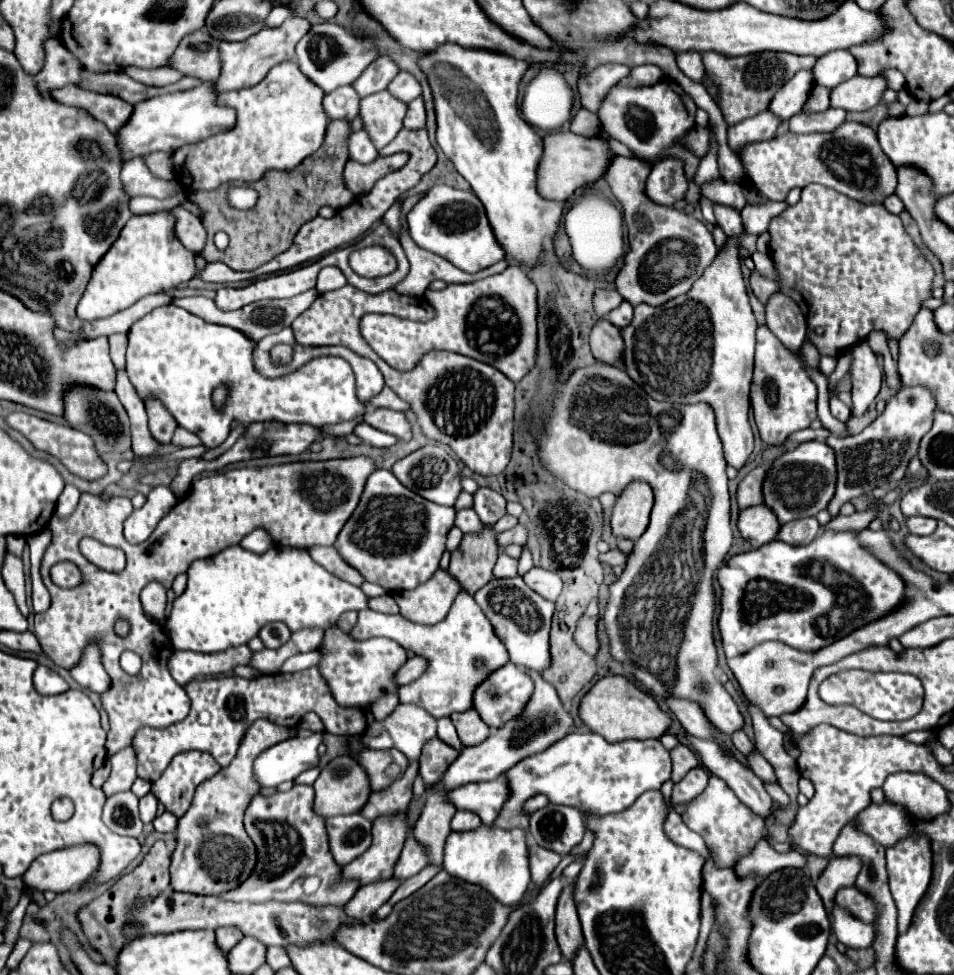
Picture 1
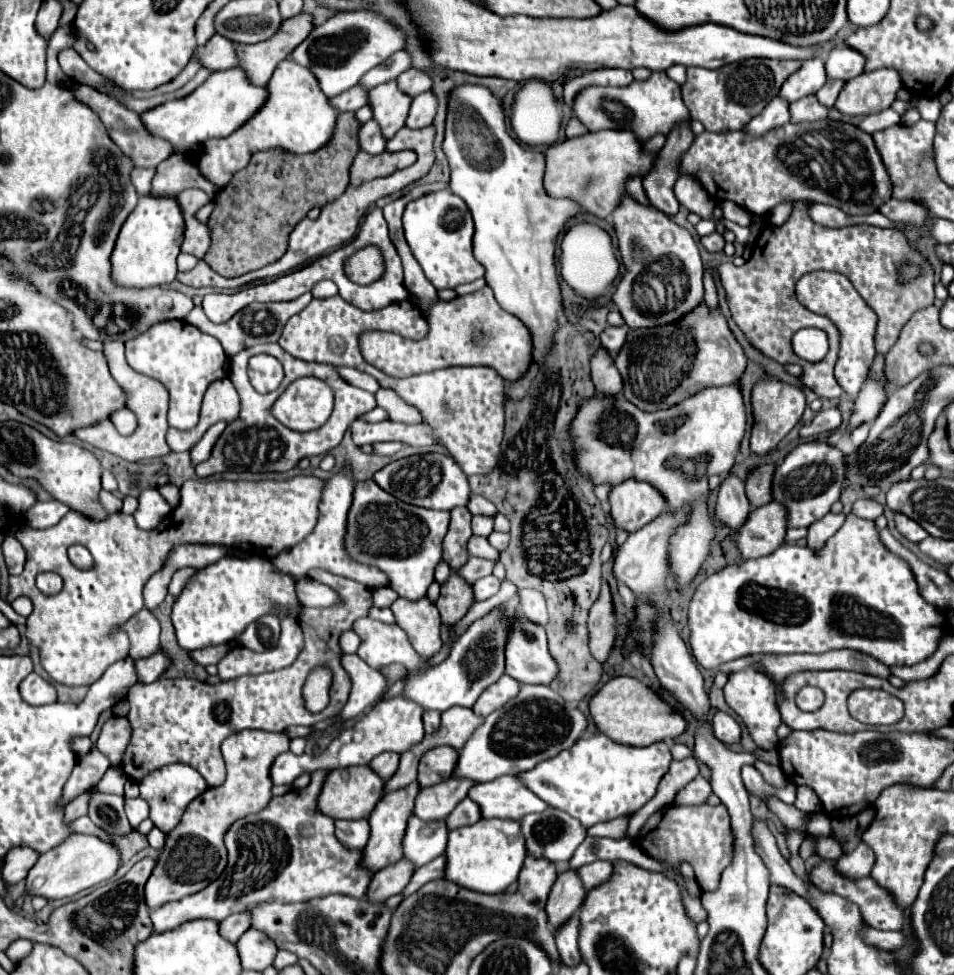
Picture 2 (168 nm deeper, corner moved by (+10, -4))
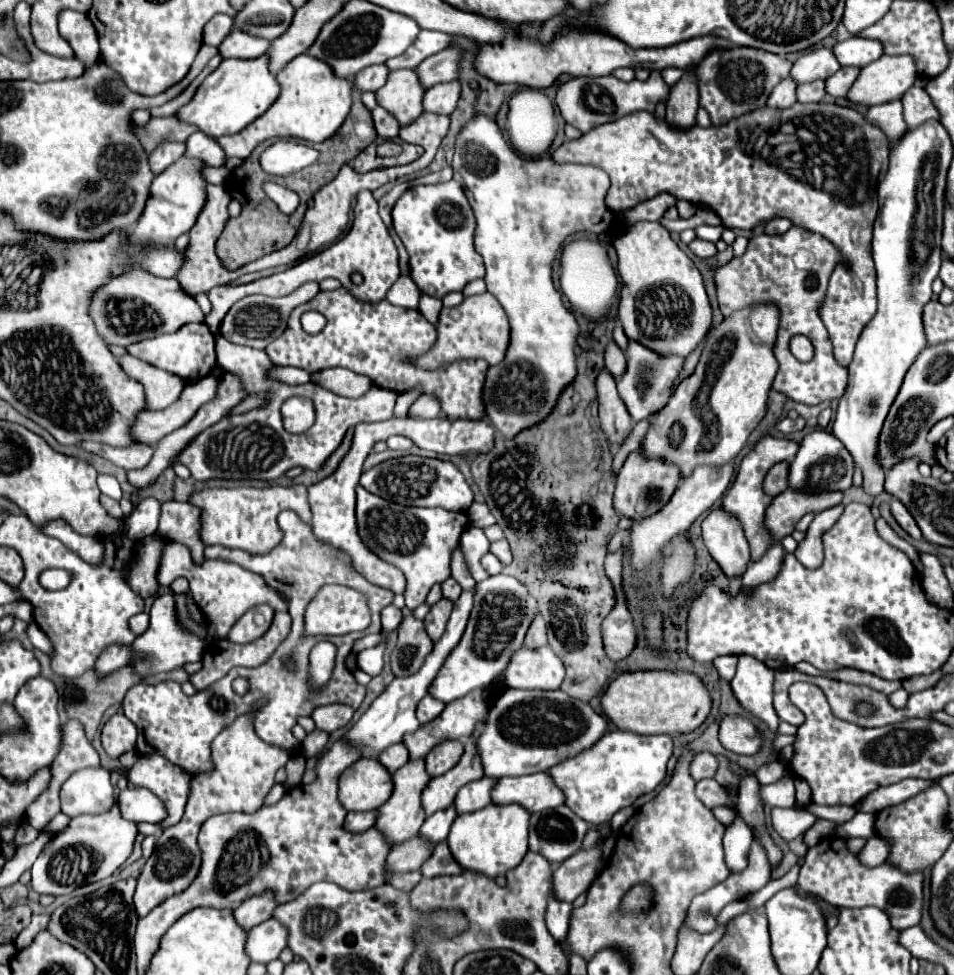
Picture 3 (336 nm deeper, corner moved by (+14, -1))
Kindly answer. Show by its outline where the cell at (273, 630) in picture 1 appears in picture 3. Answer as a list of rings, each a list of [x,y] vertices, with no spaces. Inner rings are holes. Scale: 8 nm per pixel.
[[[258,605],[258,609],[248,609],[230,629],[228,639],[234,643],[246,643],[262,637],[270,627],[274,617],[274,609],[268,605]]]

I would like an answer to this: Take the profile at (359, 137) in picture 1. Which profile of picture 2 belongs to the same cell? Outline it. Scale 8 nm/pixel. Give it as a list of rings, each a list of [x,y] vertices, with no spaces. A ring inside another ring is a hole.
[[[370,120],[370,122],[360,126],[360,130],[358,130],[358,144],[360,144],[360,150],[370,152],[370,154],[384,152],[386,140],[382,138],[380,128],[378,128],[378,124],[374,120]]]

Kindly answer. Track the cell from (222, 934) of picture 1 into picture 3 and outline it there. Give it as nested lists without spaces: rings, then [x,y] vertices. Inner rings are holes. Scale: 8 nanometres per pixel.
[[[264,891],[262,895],[254,895],[254,897],[246,899],[238,909],[234,909],[234,917],[248,931],[248,929],[268,921],[276,907],[278,907],[278,903],[274,901],[274,893]]]

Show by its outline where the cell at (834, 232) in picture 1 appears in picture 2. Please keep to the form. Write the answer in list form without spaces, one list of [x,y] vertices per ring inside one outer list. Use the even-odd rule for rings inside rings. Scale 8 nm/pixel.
[[[796,200],[790,218],[782,226],[762,226],[758,238],[752,244],[752,256],[742,268],[726,268],[726,264],[722,264],[718,266],[718,274],[728,294],[732,318],[748,336],[748,340],[780,364],[800,364],[804,368],[804,386],[814,390],[820,398],[840,398],[844,390],[834,378],[834,364],[838,356],[838,328],[834,328],[834,324],[830,324],[826,316],[814,314],[798,302],[794,286],[800,276],[814,270],[834,270],[844,274],[854,284],[864,302],[876,312],[878,328],[874,344],[880,354],[886,354],[896,344],[906,320],[910,320],[916,310],[922,310],[934,302],[934,272],[930,264],[920,262],[920,254],[910,246],[908,238],[902,236],[902,232],[870,224],[826,228],[810,218],[810,206],[812,202]],[[904,264],[920,268],[914,284],[898,284],[898,280],[902,278],[900,268]],[[806,326],[820,328],[828,334],[830,350],[822,358],[822,362],[802,360],[792,350],[792,336]]]

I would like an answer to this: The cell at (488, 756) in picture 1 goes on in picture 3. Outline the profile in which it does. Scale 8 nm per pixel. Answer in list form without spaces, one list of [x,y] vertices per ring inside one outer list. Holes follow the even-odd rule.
[[[506,689],[488,713],[488,721],[482,727],[482,733],[478,737],[478,751],[482,757],[486,777],[532,775],[532,773],[548,771],[550,767],[590,749],[606,731],[608,731],[608,719],[604,715],[598,715],[586,701],[568,697],[562,691]]]

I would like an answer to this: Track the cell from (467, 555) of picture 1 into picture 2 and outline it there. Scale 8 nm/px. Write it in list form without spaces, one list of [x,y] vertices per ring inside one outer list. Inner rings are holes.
[[[452,570],[448,580],[440,588],[440,598],[436,600],[442,622],[456,624],[466,616],[472,602],[474,602],[472,584],[466,584],[466,580],[458,576],[458,570]]]

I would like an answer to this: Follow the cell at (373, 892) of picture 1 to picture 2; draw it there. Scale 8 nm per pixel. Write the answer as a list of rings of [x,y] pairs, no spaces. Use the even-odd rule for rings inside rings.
[[[398,860],[396,864],[390,864],[388,868],[382,868],[382,872],[376,872],[368,890],[366,900],[370,902],[384,902],[386,898],[400,894],[404,886],[410,882],[414,874],[414,866],[408,860]]]

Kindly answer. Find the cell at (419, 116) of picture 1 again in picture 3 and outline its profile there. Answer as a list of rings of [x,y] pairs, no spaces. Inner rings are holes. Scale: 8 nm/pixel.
[[[460,81],[438,83],[438,85],[430,87],[430,89],[426,89],[424,111],[450,115],[458,105],[458,97],[460,97]]]

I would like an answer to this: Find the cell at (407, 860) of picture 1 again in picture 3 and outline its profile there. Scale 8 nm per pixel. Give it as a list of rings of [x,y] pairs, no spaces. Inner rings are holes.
[[[450,805],[444,811],[436,811],[434,815],[430,815],[424,825],[420,827],[420,835],[426,837],[430,843],[440,843],[448,837],[450,825],[454,823],[454,819],[458,817],[458,813],[454,813],[454,805]]]

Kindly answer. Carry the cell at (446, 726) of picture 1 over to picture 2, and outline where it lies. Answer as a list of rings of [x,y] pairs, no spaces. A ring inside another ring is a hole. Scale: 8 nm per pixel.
[[[424,712],[424,730],[426,730],[426,736],[434,734],[440,726],[440,714],[438,712]]]

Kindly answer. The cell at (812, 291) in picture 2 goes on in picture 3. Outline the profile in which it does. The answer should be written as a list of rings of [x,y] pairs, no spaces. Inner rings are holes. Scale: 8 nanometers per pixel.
[[[796,103],[790,109],[762,107],[754,113],[746,113],[734,121],[728,121],[726,125],[712,125],[706,129],[698,125],[690,129],[672,127],[664,119],[658,119],[654,113],[636,111],[612,123],[598,125],[576,141],[562,143],[552,157],[560,163],[582,163],[604,169],[612,181],[606,195],[606,205],[614,213],[632,209],[634,205],[660,193],[670,193],[680,201],[712,209],[722,219],[722,227],[726,229],[752,231],[754,227],[764,225],[776,217],[784,217],[792,225],[830,239],[832,245],[836,245],[836,249],[840,251],[842,261],[834,267],[832,285],[836,287],[828,287],[820,313],[834,343],[834,355],[838,363],[848,367],[862,329],[876,313],[876,269],[870,243],[872,225],[878,213],[876,187],[880,183],[880,177],[886,173],[890,155],[888,147],[890,139],[886,137],[886,133],[882,133],[878,125],[870,125],[870,121],[866,121],[866,117],[852,107],[840,107],[834,103]]]

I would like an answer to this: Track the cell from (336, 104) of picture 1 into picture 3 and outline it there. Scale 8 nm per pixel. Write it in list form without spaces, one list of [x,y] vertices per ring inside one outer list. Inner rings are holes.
[[[384,63],[382,65],[370,65],[370,67],[362,69],[362,73],[358,73],[354,77],[356,89],[360,93],[364,93],[364,91],[378,91],[388,81],[388,73],[390,73],[390,69]]]

